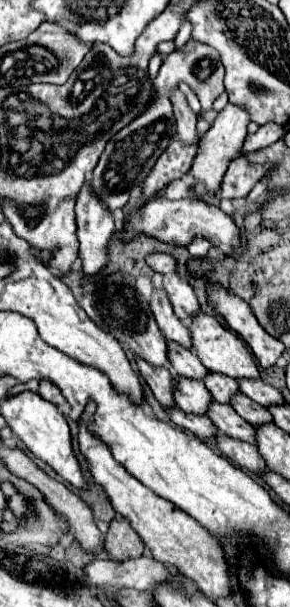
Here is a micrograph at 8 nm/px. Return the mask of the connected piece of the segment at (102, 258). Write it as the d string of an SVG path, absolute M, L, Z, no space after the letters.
M84 183L76 197L76 225L80 241L80 271L86 277L100 273L108 263L108 243L114 233L112 213L92 195L90 185Z

